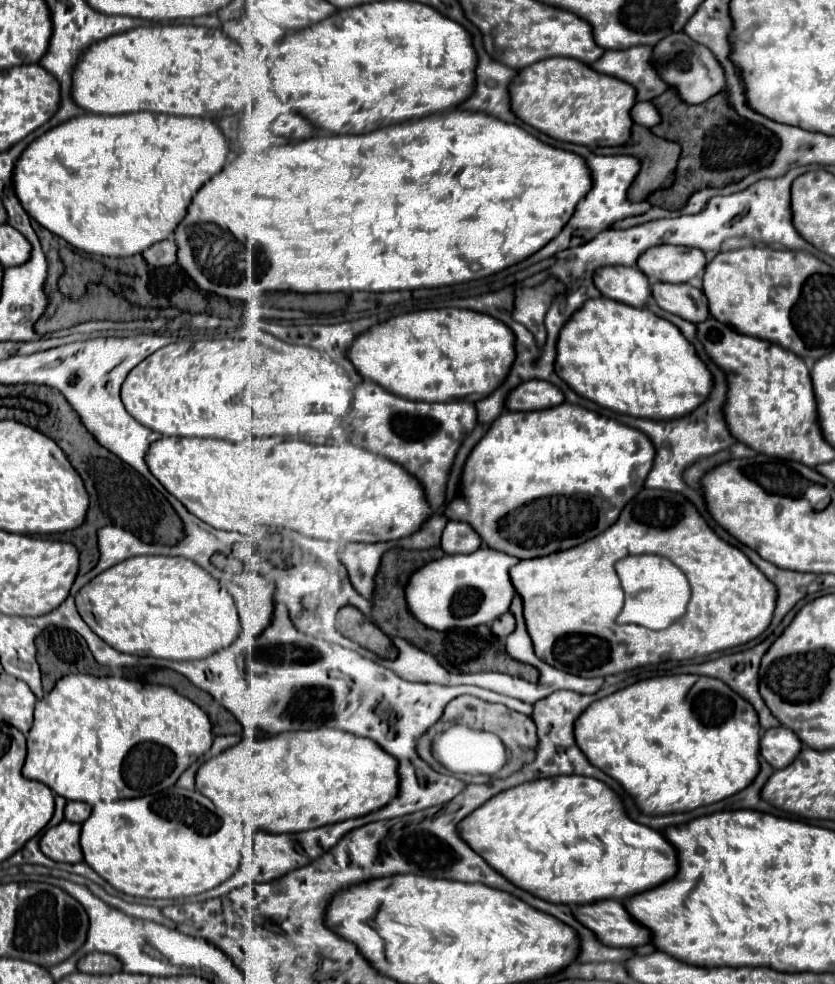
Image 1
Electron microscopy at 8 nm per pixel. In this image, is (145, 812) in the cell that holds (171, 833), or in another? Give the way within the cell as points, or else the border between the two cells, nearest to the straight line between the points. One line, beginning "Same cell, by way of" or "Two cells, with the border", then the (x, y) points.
Same cell, by way of (166, 826)

